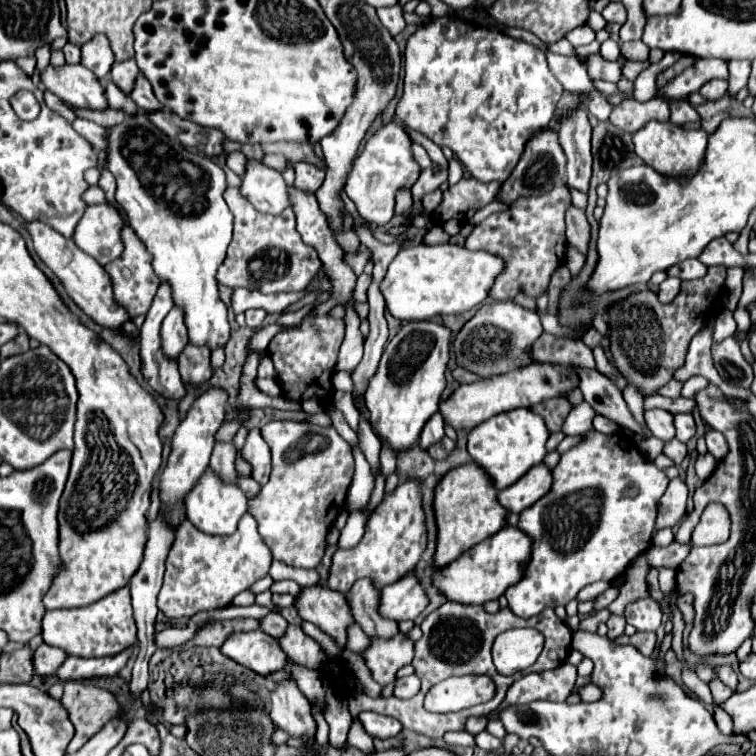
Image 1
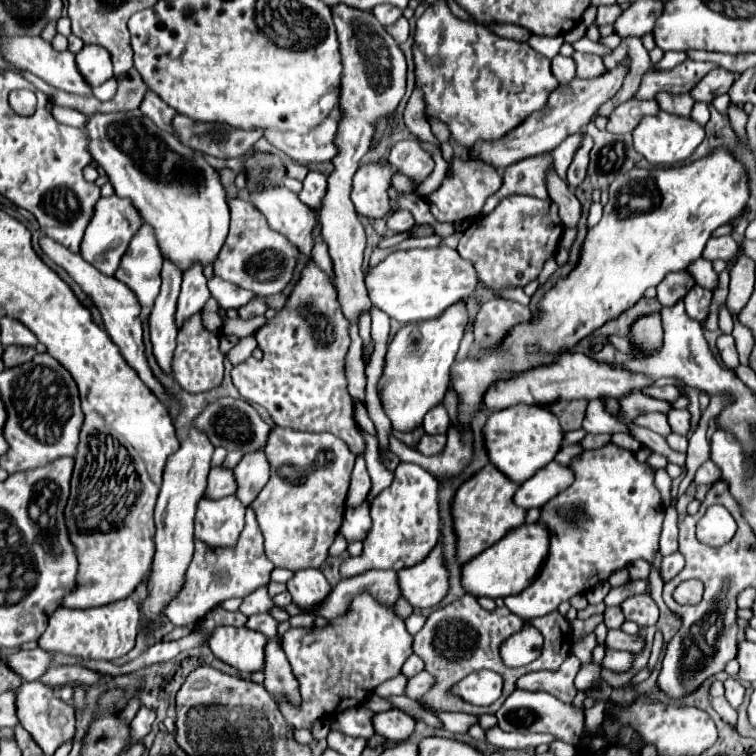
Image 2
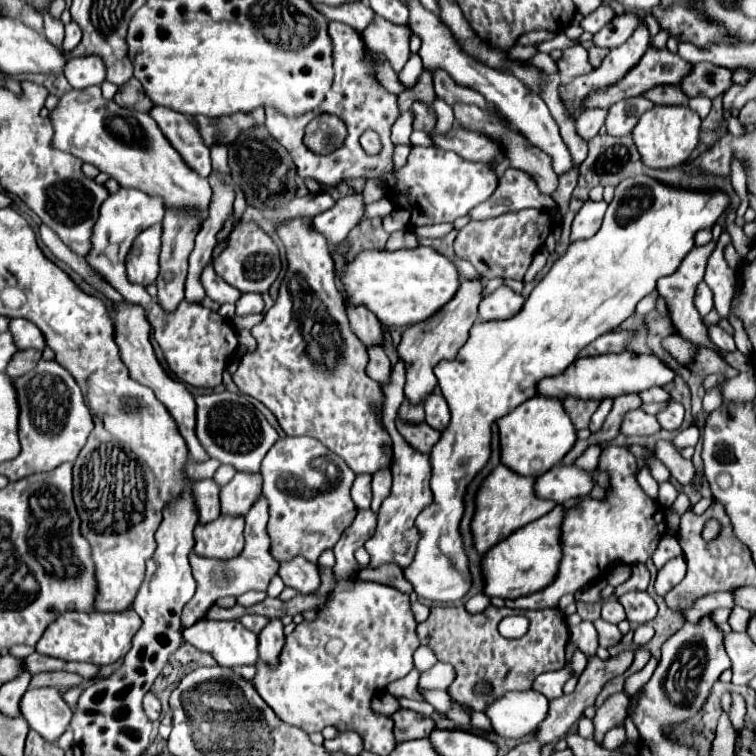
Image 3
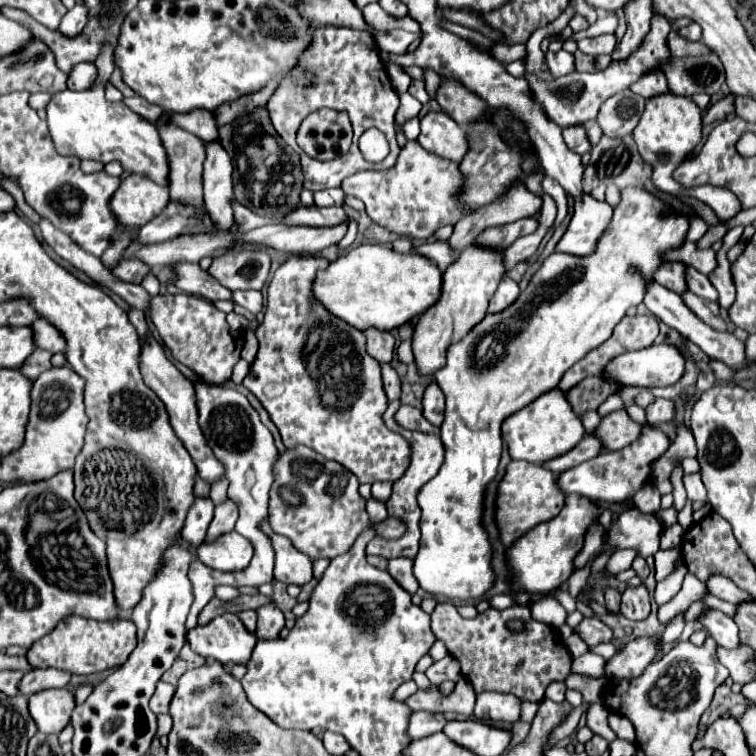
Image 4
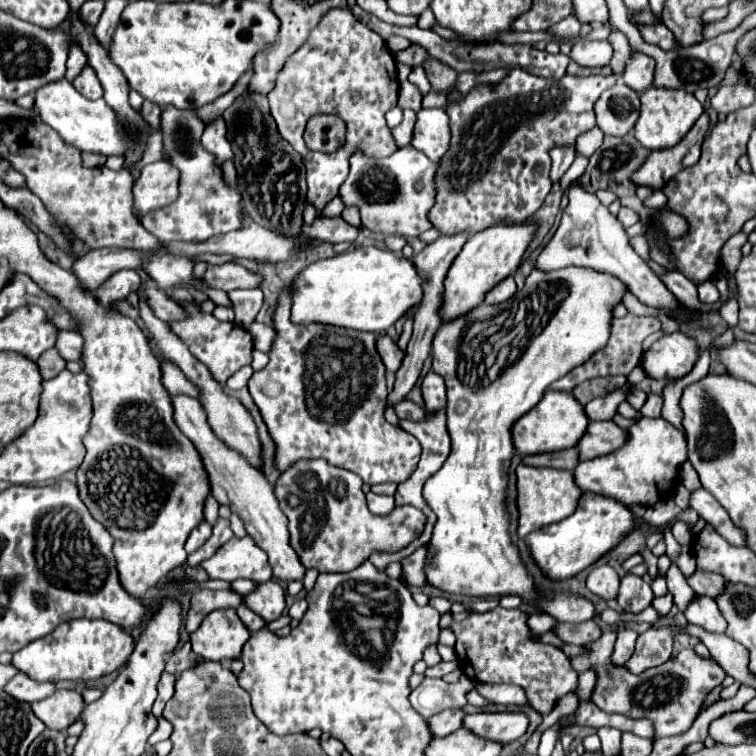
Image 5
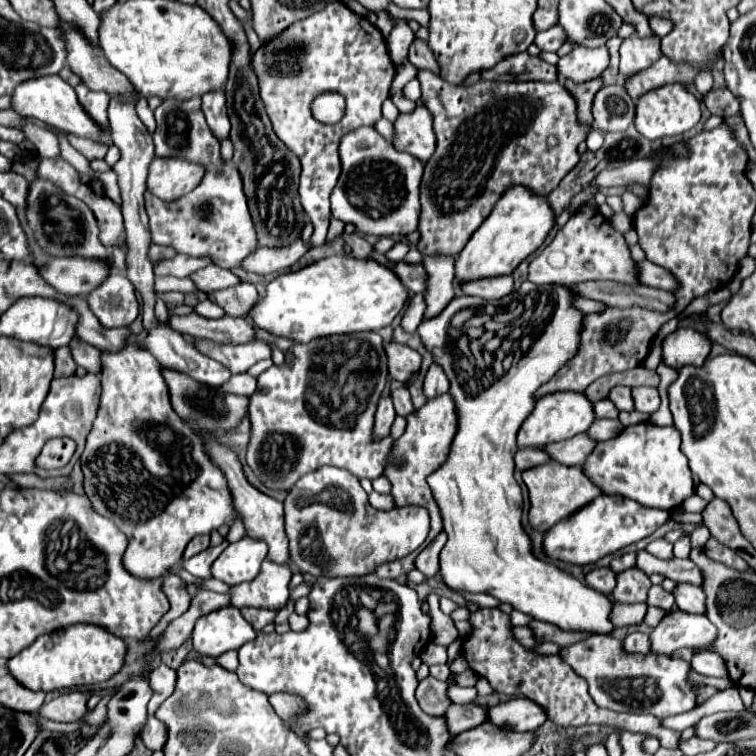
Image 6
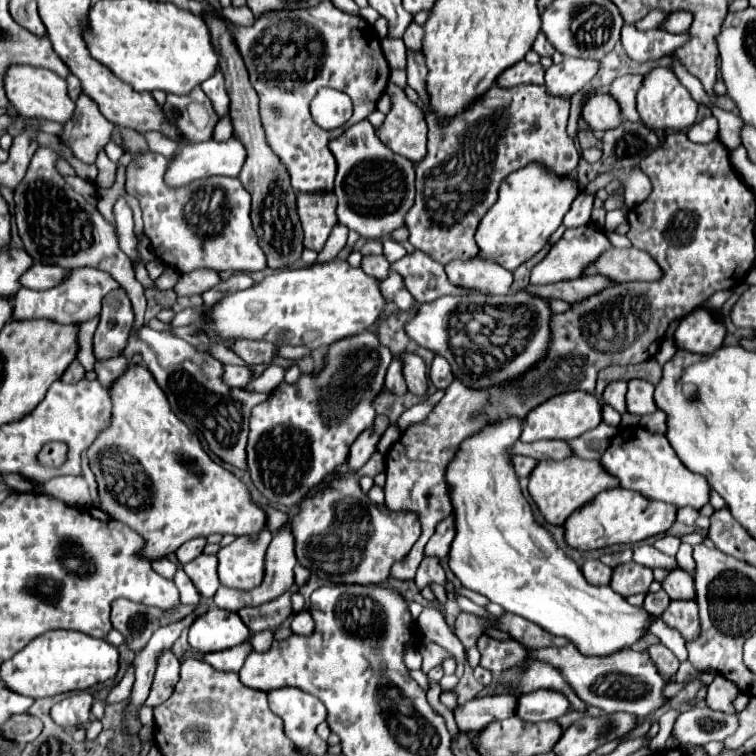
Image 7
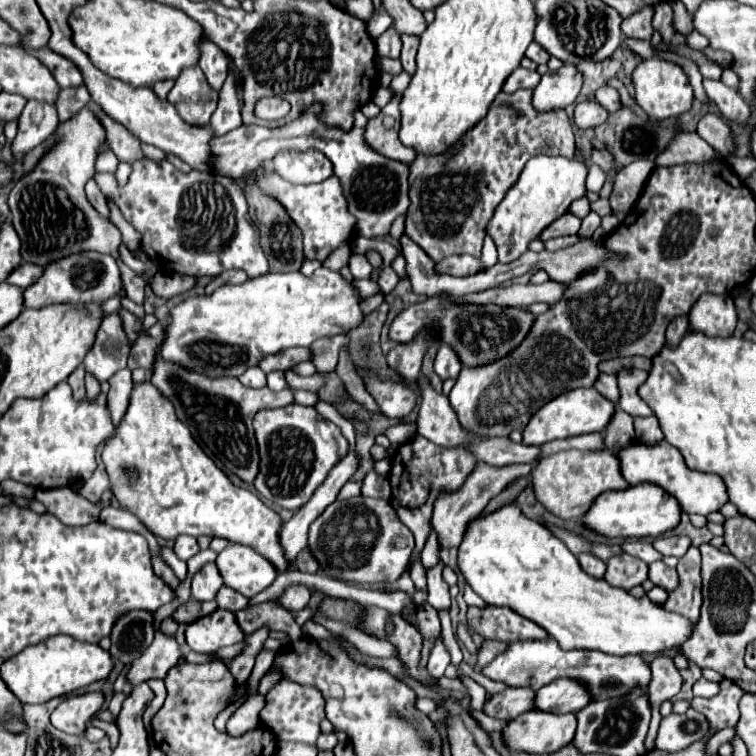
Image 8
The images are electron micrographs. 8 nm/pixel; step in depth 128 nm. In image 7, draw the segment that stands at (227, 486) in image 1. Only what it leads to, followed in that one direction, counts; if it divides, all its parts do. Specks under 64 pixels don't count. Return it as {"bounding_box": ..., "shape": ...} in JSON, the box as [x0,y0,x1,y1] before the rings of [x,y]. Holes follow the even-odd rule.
{"bounding_box":[218,530,272,590],"shape":[[[262,530],[256,538],[236,538],[230,546],[218,552],[218,578],[222,586],[250,590],[262,582],[264,554],[272,540],[268,530]]]}

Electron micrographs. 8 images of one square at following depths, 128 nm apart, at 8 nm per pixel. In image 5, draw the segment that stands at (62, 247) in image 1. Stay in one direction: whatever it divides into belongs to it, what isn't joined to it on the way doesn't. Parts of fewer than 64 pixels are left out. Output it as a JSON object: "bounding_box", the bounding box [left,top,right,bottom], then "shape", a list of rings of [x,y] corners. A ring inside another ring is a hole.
{"bounding_box":[170,394,306,582],"shape":[[[184,394],[170,396],[170,398],[172,398],[172,406],[174,406],[176,426],[194,444],[194,448],[198,450],[198,454],[204,462],[204,468],[206,468],[208,480],[210,480],[210,494],[218,502],[228,504],[232,508],[232,512],[242,516],[252,540],[268,554],[268,564],[272,566],[274,578],[284,580],[284,582],[302,580],[306,568],[302,566],[302,562],[298,562],[298,554],[294,554],[294,548],[290,546],[288,530],[286,530],[286,516],[282,514],[278,500],[274,498],[272,484],[264,478],[264,474],[260,470],[254,470],[238,452],[222,446],[222,442],[218,442],[218,438],[214,438],[214,432],[210,430],[210,426],[206,422],[204,408],[196,398],[190,398]]]}

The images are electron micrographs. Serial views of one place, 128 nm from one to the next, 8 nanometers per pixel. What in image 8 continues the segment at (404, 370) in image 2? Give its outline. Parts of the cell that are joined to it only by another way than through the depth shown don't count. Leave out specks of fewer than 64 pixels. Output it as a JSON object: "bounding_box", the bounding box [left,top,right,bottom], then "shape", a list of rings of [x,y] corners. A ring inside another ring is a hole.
{"bounding_box":[486,156,588,264],"shape":[[[534,156],[526,162],[516,184],[506,192],[504,200],[496,206],[494,216],[486,226],[486,234],[494,240],[502,264],[520,258],[528,250],[528,244],[536,240],[546,226],[566,214],[568,206],[576,198],[584,196],[586,174],[588,166],[562,156]]]}

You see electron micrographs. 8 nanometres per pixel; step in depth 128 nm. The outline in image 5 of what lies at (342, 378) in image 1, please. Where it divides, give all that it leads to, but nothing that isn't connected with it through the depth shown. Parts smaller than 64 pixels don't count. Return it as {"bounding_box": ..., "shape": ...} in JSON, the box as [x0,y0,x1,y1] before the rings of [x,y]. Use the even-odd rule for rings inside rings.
{"bounding_box":[422,206,640,624],"shape":[[[622,206],[620,212],[618,212],[618,220],[622,220],[622,226],[624,226],[624,228],[630,228],[632,224],[640,222],[640,216],[638,216],[638,212],[634,212],[632,208]],[[568,266],[568,268],[560,268],[560,270],[550,270],[550,272],[532,270],[532,274],[526,278],[526,286],[518,294],[514,294],[514,298],[510,298],[510,302],[502,302],[498,306],[482,304],[482,306],[478,306],[478,310],[474,310],[474,314],[466,314],[466,318],[458,318],[458,322],[446,322],[446,324],[442,324],[438,328],[438,334],[434,336],[434,342],[432,342],[432,358],[434,358],[432,372],[440,374],[444,378],[444,382],[446,382],[446,388],[448,388],[446,416],[448,416],[448,434],[450,434],[450,440],[452,440],[452,450],[450,450],[450,456],[446,458],[444,466],[424,484],[424,490],[422,490],[426,504],[438,516],[438,520],[434,524],[434,530],[432,530],[432,538],[428,542],[428,556],[426,556],[426,564],[424,564],[426,582],[430,586],[434,586],[438,590],[444,590],[448,594],[462,594],[462,596],[470,596],[470,598],[488,598],[488,594],[502,594],[502,596],[514,594],[514,596],[520,596],[526,602],[530,602],[530,600],[542,600],[538,604],[538,608],[542,608],[546,614],[554,616],[558,622],[580,624],[580,622],[586,622],[586,620],[590,620],[594,616],[592,602],[588,602],[582,596],[574,596],[574,594],[568,594],[568,592],[538,592],[534,588],[532,576],[526,572],[526,568],[520,562],[516,544],[508,536],[508,514],[504,510],[504,490],[506,490],[506,482],[508,482],[510,458],[514,456],[514,446],[512,446],[512,440],[510,440],[510,428],[512,428],[512,424],[522,414],[526,414],[528,410],[532,410],[540,402],[540,398],[544,396],[546,388],[554,380],[566,376],[570,370],[574,370],[576,366],[584,364],[586,358],[590,358],[592,354],[596,354],[598,350],[602,350],[602,346],[606,346],[606,342],[610,338],[612,320],[614,320],[614,314],[612,312],[622,302],[622,298],[624,298],[622,294],[626,294],[626,292],[628,292],[628,288],[626,288],[626,284],[620,278],[616,278],[612,274],[606,274],[606,272],[592,270],[592,268]]]}

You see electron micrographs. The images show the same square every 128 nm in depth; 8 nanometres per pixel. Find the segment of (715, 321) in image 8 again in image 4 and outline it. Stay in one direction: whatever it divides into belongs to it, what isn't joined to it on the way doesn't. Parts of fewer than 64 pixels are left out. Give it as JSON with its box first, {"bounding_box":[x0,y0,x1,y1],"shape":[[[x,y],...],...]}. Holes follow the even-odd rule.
{"bounding_box":[600,344,684,388],"shape":[[[658,344],[658,346],[648,346],[638,352],[626,352],[614,360],[608,362],[604,372],[600,374],[602,378],[616,382],[620,388],[624,386],[642,386],[642,388],[658,388],[658,386],[672,386],[676,384],[684,374],[684,356],[676,346],[668,344]]]}

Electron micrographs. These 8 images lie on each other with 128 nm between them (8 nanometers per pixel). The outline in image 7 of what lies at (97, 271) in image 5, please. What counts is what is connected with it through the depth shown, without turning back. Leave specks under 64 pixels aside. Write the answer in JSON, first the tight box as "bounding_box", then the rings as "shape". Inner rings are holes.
{"bounding_box":[22,264,70,290],"shape":[[[34,264],[24,276],[22,276],[22,284],[26,288],[32,290],[48,290],[58,286],[62,280],[66,280],[66,276],[70,274],[70,270],[60,268],[60,266],[48,266],[48,264]]]}

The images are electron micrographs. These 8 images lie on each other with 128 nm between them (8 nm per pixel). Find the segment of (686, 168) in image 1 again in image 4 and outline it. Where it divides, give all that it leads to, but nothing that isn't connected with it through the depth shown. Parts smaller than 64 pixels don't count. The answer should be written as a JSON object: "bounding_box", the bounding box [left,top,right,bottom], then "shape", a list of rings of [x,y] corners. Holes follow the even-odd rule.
{"bounding_box":[634,94,702,197],"shape":[[[662,94],[658,98],[650,98],[646,102],[646,110],[634,128],[634,140],[642,160],[652,167],[652,182],[658,190],[673,195],[694,197],[692,188],[685,188],[672,178],[672,172],[694,154],[696,146],[702,142],[702,112],[700,108],[686,96]]]}

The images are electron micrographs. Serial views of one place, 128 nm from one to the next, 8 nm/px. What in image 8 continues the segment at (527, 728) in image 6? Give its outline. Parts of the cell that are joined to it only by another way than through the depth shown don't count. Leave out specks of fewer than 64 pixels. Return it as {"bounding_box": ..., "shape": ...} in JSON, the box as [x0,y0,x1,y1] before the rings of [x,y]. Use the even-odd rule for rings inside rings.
{"bounding_box":[534,680,590,714],"shape":[[[554,680],[536,692],[534,710],[568,714],[582,710],[582,706],[586,706],[588,702],[590,702],[590,694],[586,694],[586,688],[582,688],[580,682]]]}

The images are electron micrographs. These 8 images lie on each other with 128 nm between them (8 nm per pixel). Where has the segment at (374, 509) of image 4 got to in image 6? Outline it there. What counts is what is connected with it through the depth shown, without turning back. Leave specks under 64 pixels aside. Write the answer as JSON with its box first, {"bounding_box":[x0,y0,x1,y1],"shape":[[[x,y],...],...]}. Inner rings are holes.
{"bounding_box":[370,492,394,510],"shape":[[[372,492],[370,494],[370,504],[378,510],[390,510],[394,506],[394,498],[390,494],[378,494],[378,492]]]}

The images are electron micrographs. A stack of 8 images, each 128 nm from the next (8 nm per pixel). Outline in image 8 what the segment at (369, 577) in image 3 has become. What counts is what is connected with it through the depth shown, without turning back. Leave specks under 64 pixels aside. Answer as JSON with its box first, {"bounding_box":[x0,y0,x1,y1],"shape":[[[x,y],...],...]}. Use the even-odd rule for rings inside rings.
{"bounding_box":[432,462,532,548],"shape":[[[478,462],[472,470],[470,478],[466,478],[466,486],[462,490],[456,490],[454,494],[446,494],[446,498],[440,498],[438,504],[434,504],[434,516],[432,516],[432,528],[438,534],[440,548],[454,548],[458,542],[462,542],[462,534],[466,532],[466,522],[474,514],[480,514],[486,504],[498,496],[506,486],[516,482],[518,478],[526,478],[532,470],[532,464],[506,464],[506,466],[490,466],[484,462]]]}

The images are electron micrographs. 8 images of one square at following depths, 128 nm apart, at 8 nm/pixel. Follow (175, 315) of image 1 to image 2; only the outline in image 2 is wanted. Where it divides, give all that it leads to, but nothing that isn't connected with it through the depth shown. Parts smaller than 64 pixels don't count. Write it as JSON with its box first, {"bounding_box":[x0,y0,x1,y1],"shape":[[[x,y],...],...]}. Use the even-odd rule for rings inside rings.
{"bounding_box":[176,266,210,328],"shape":[[[192,266],[184,272],[182,280],[182,292],[178,296],[178,308],[176,308],[176,326],[182,328],[182,324],[202,310],[206,300],[210,298],[210,290],[206,288],[206,278],[202,274],[202,266]]]}

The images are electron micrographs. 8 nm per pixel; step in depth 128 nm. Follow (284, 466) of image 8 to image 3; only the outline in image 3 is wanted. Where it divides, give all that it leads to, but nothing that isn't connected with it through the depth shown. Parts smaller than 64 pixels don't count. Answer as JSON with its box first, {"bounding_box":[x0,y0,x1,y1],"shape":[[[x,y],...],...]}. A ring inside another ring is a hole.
{"bounding_box":[232,218,390,472],"shape":[[[294,218],[290,222],[278,224],[276,232],[286,246],[288,254],[288,272],[280,284],[280,294],[276,304],[264,314],[264,320],[252,328],[252,336],[258,342],[254,354],[246,354],[240,360],[238,370],[232,374],[234,384],[240,392],[260,400],[278,420],[282,430],[288,436],[312,436],[318,438],[324,446],[334,450],[346,460],[346,464],[356,472],[376,472],[390,464],[384,456],[382,446],[390,444],[388,432],[376,422],[376,416],[370,412],[370,402],[382,404],[380,384],[370,380],[364,372],[366,366],[366,346],[350,330],[344,298],[336,288],[334,260],[330,256],[330,246],[322,234],[310,226],[306,218]]]}

